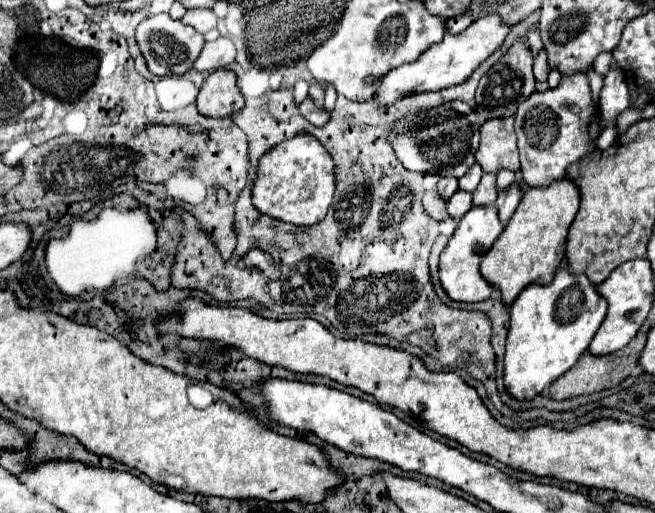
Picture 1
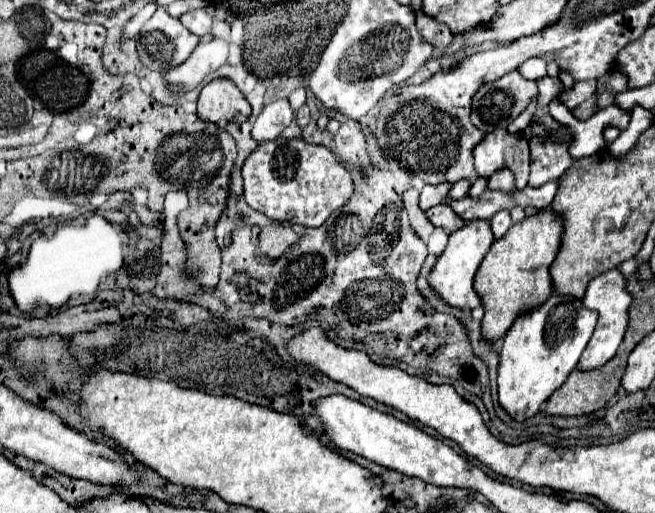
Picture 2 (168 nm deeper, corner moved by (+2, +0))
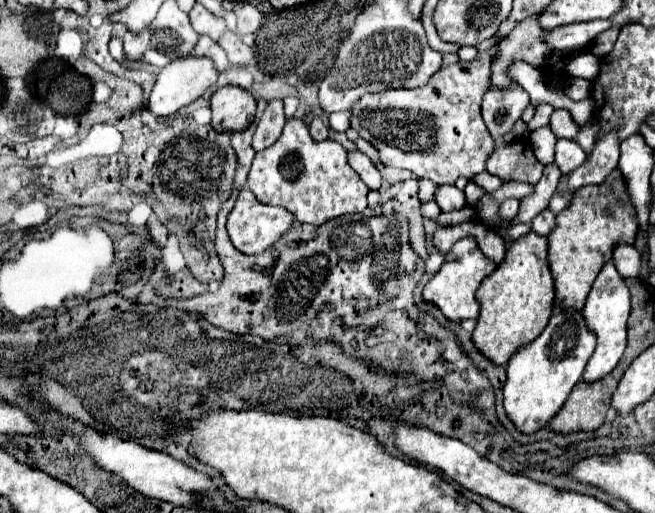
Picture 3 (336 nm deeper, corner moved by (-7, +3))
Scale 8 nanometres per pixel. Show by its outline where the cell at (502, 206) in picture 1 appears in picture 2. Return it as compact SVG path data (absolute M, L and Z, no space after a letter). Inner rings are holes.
M501 209L499 213L495 213L495 217L491 217L491 229L493 229L493 235L495 239L501 239L507 229L511 227L511 217L509 217L509 211Z

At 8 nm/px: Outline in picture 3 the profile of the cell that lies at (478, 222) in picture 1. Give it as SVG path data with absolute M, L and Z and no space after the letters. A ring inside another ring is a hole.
M464 238L452 246L452 250L446 254L444 264L440 272L424 286L422 300L430 302L440 308L440 312L450 320L450 322L462 322L470 318L478 318L480 314L480 304L474 298L474 292L478 290L480 282L490 276L496 270L496 264L488 260L480 250L478 244L472 238Z

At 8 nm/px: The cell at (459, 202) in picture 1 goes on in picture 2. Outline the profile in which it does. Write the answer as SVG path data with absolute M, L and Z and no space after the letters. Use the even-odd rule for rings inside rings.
M449 203L435 205L435 207L427 209L425 213L427 213L427 217L431 219L431 223L435 223L437 227L445 227L447 233L453 233L455 229L463 227L463 223L465 223L465 221L451 209Z

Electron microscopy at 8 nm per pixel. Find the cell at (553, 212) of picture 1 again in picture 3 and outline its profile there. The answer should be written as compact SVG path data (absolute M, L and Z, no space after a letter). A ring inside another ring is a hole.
M534 232L522 236L520 240L514 240L506 250L502 266L498 266L488 278L484 278L484 282L476 290L480 316L472 332L472 342L478 352L496 366L506 366L510 356L538 338L552 316L554 286L546 258L546 244L546 238Z

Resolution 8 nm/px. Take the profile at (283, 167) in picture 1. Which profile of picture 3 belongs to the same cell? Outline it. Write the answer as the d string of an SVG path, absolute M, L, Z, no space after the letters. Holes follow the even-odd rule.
M290 118L278 142L256 154L248 176L248 188L260 202L284 206L296 216L298 222L314 226L322 226L324 222L344 214L364 212L366 194L370 190L350 168L342 144L334 140L312 140L308 126L300 118Z

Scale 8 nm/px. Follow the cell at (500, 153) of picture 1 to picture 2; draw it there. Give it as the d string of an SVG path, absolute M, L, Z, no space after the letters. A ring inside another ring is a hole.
M495 129L495 133L487 133L483 137L483 141L475 147L473 151L475 155L475 171L481 177L489 177L491 173L495 173L497 169L511 169L515 175L515 185L517 189L525 189L527 187L527 177L529 177L529 147L527 147L527 139L521 133L509 133L507 129Z

